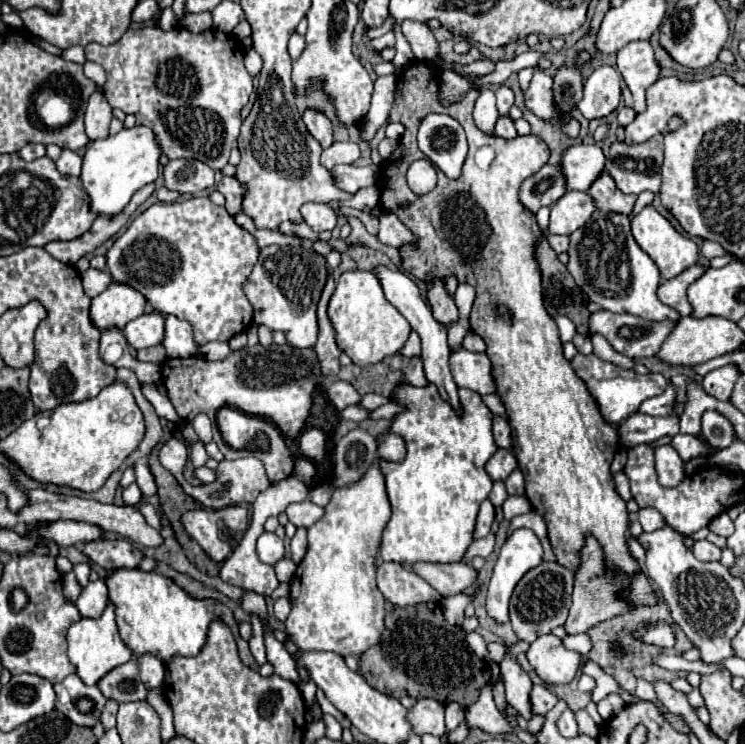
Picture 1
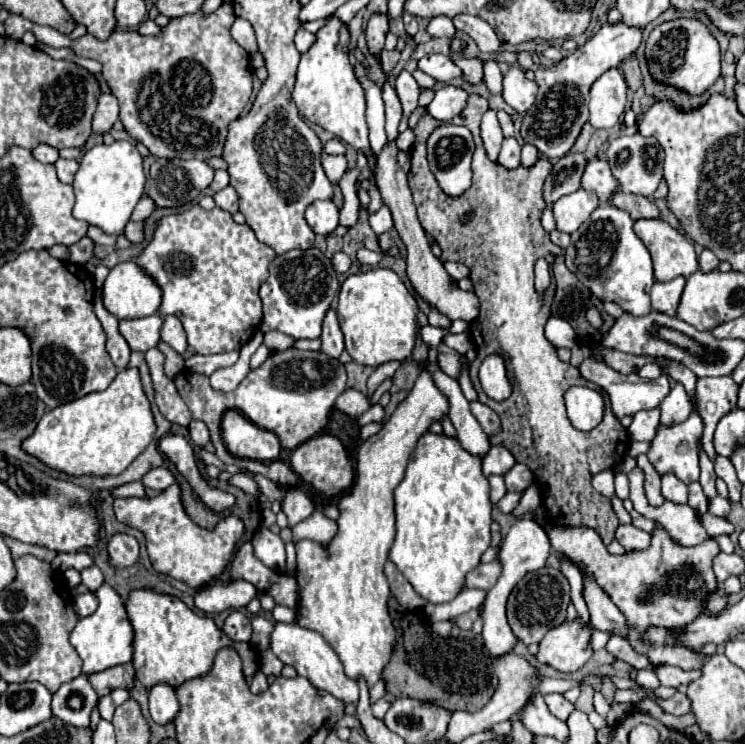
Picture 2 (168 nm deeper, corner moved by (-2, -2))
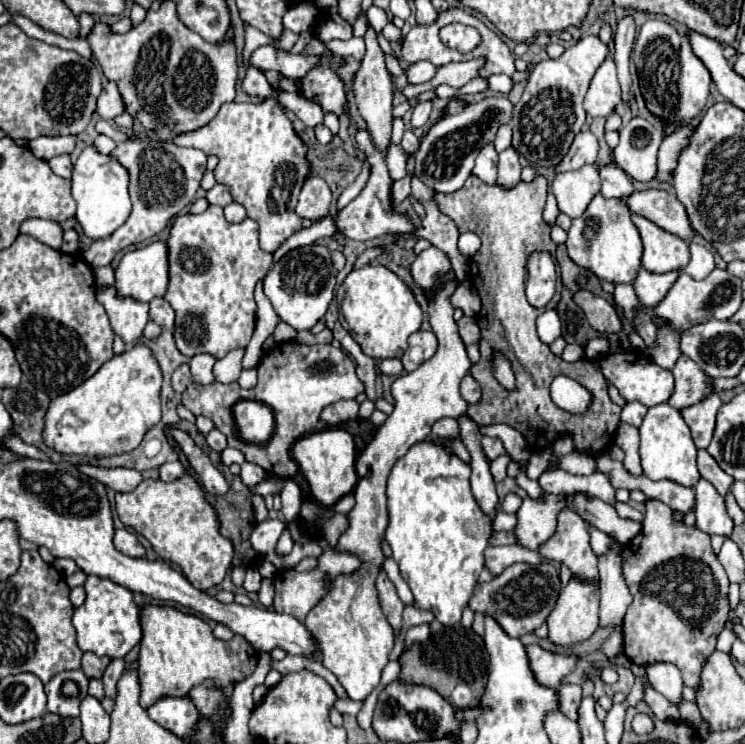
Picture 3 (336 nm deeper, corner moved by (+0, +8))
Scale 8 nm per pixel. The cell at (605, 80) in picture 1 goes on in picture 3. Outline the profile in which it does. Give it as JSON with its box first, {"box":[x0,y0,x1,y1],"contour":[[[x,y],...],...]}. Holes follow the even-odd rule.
{"box":[584,56,620,118],"contour":[[[608,56],[596,70],[588,94],[584,98],[584,110],[592,118],[610,116],[620,102],[620,84],[616,78],[616,66],[612,56]]]}

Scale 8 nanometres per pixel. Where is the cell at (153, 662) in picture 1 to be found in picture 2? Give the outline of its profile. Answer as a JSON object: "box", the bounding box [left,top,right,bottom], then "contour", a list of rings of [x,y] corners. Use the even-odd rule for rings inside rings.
{"box":[150,682,178,724],"contour":[[[158,682],[150,688],[150,716],[154,722],[158,724],[166,724],[172,722],[172,718],[176,716],[178,710],[178,702],[176,702],[176,694],[174,688]]]}

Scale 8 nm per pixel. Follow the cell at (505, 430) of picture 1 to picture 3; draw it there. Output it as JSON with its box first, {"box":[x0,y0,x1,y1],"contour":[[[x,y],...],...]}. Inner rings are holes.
{"box":[462,374,480,404],"contour":[[[466,374],[464,380],[462,380],[462,398],[468,402],[468,404],[476,404],[480,400],[480,384],[472,378],[472,374]]]}

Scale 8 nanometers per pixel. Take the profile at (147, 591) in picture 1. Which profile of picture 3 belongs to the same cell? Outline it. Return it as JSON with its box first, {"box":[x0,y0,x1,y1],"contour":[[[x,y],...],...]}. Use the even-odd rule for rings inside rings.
{"box":[138,606,258,708],"contour":[[[146,606],[142,610],[142,642],[138,656],[140,706],[150,708],[166,696],[188,696],[194,686],[212,680],[216,688],[226,688],[246,680],[258,664],[258,652],[234,636],[230,642],[212,636],[208,622],[198,616],[182,614],[170,606]]]}

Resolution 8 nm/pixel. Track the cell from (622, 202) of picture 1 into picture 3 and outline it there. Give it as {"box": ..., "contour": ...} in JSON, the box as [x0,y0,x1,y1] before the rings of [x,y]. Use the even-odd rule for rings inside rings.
{"box":[626,190,696,240],"contour":[[[664,190],[634,192],[632,196],[626,198],[626,204],[634,214],[652,220],[662,230],[682,240],[690,240],[692,236],[696,236],[694,228],[690,226],[684,204],[672,192],[664,192]]]}

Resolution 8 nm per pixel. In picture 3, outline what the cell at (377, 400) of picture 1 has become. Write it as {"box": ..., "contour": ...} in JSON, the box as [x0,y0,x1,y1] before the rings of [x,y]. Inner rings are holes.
{"box":[380,358,404,376],"contour":[[[386,358],[386,360],[382,360],[382,362],[380,362],[380,370],[382,370],[384,374],[394,374],[394,376],[398,376],[398,374],[404,372],[404,370],[402,370],[402,362],[400,362],[398,358]]]}

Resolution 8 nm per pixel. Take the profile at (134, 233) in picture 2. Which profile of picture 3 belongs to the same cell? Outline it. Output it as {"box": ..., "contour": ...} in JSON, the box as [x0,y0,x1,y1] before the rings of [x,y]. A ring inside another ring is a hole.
{"box":[82,140,206,268],"contour":[[[128,140],[118,144],[110,152],[110,156],[116,158],[130,176],[128,190],[132,200],[132,212],[124,226],[120,226],[110,238],[92,242],[92,246],[82,254],[84,262],[90,268],[108,266],[114,256],[126,246],[140,244],[162,232],[170,224],[170,220],[176,218],[194,200],[200,188],[200,180],[206,172],[206,154],[202,150],[182,148],[162,140]]]}

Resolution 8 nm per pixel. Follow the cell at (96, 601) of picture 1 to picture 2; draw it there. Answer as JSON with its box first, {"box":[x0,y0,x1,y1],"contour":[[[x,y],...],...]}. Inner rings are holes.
{"box":[74,592,98,618],"contour":[[[86,592],[86,594],[80,594],[76,600],[74,600],[74,606],[76,606],[76,612],[80,618],[92,614],[98,606],[98,598],[94,592]]]}

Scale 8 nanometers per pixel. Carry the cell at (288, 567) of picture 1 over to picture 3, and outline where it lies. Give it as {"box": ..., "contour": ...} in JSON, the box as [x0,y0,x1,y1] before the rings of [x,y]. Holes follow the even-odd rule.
{"box":[276,530,294,556],"contour":[[[286,530],[286,532],[280,536],[278,544],[276,544],[276,554],[278,554],[278,556],[286,556],[286,554],[292,550],[292,546],[294,546],[294,542],[292,542],[292,538],[290,538],[290,532]]]}

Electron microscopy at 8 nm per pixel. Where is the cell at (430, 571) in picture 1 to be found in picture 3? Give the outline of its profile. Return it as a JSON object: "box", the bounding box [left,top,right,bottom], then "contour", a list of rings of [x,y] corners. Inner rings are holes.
{"box":[486,544,542,576],"contour":[[[520,544],[514,546],[488,546],[486,548],[486,568],[492,572],[492,576],[502,574],[508,566],[516,564],[516,562],[524,562],[524,564],[540,564],[542,558],[538,556],[538,552],[528,550]]]}

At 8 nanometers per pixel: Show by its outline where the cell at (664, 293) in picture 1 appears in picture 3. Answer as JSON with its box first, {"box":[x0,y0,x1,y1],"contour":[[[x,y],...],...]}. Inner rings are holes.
{"box":[632,268,678,308],"contour":[[[640,268],[632,286],[634,286],[634,292],[636,292],[640,304],[654,308],[654,304],[658,304],[666,296],[666,292],[672,288],[676,278],[678,278],[678,272],[654,274],[654,272]]]}

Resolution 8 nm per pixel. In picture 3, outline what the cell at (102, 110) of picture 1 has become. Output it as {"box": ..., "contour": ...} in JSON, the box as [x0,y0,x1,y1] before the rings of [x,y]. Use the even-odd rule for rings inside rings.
{"box":[96,82,126,120],"contour":[[[108,82],[102,90],[102,94],[98,96],[98,108],[96,112],[100,114],[102,120],[112,120],[120,114],[126,112],[126,106],[124,106],[124,100],[118,92],[118,86],[114,82]]]}

